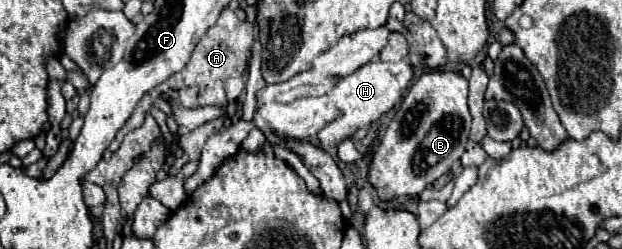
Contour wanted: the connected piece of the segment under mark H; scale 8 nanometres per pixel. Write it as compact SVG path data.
M402 60L399 62L372 61L360 67L360 71L354 71L352 75L340 79L340 83L328 93L328 97L344 115L318 133L322 147L338 145L340 141L352 137L360 127L366 127L368 123L376 123L384 113L394 109L394 105L404 97L412 78L411 65Z

